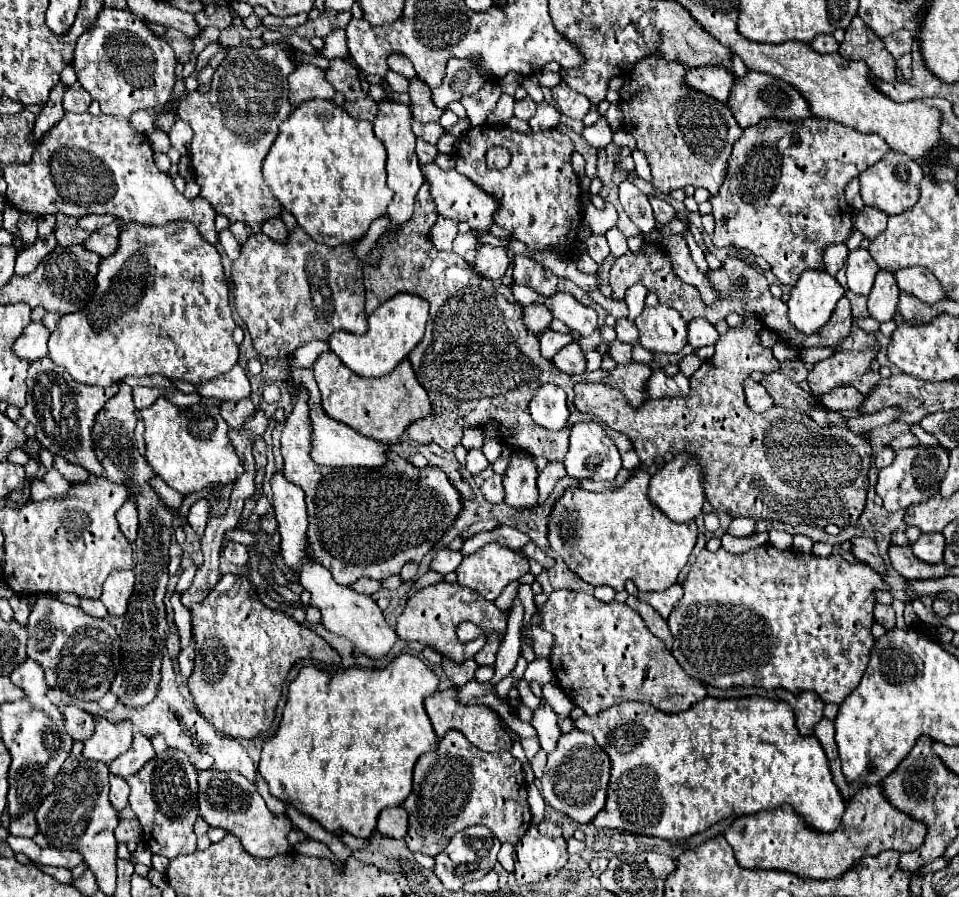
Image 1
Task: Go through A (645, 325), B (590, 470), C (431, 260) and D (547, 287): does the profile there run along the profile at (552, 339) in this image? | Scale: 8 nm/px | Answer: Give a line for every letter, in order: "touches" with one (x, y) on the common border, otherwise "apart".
A: apart
B: apart
C: touches (540, 352)
D: apart

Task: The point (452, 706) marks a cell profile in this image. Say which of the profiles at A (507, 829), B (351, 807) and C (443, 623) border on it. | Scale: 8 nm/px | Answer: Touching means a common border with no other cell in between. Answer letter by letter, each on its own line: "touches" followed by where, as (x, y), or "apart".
A: touches (471, 742)
B: touches (428, 716)
C: apart

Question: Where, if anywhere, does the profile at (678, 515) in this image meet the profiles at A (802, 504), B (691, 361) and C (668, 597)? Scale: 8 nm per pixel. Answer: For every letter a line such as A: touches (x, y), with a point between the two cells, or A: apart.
A: touches (700, 463)
B: apart
C: apart

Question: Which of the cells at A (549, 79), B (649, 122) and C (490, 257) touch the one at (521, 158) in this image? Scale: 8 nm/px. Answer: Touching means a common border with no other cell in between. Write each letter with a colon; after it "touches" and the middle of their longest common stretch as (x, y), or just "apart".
A: apart
B: apart
C: apart

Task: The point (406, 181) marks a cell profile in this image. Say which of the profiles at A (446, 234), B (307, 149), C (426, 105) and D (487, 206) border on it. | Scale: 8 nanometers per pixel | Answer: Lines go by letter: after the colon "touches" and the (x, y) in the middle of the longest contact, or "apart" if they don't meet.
A: apart
B: touches (385, 165)
C: touches (411, 112)
D: touches (422, 173)

